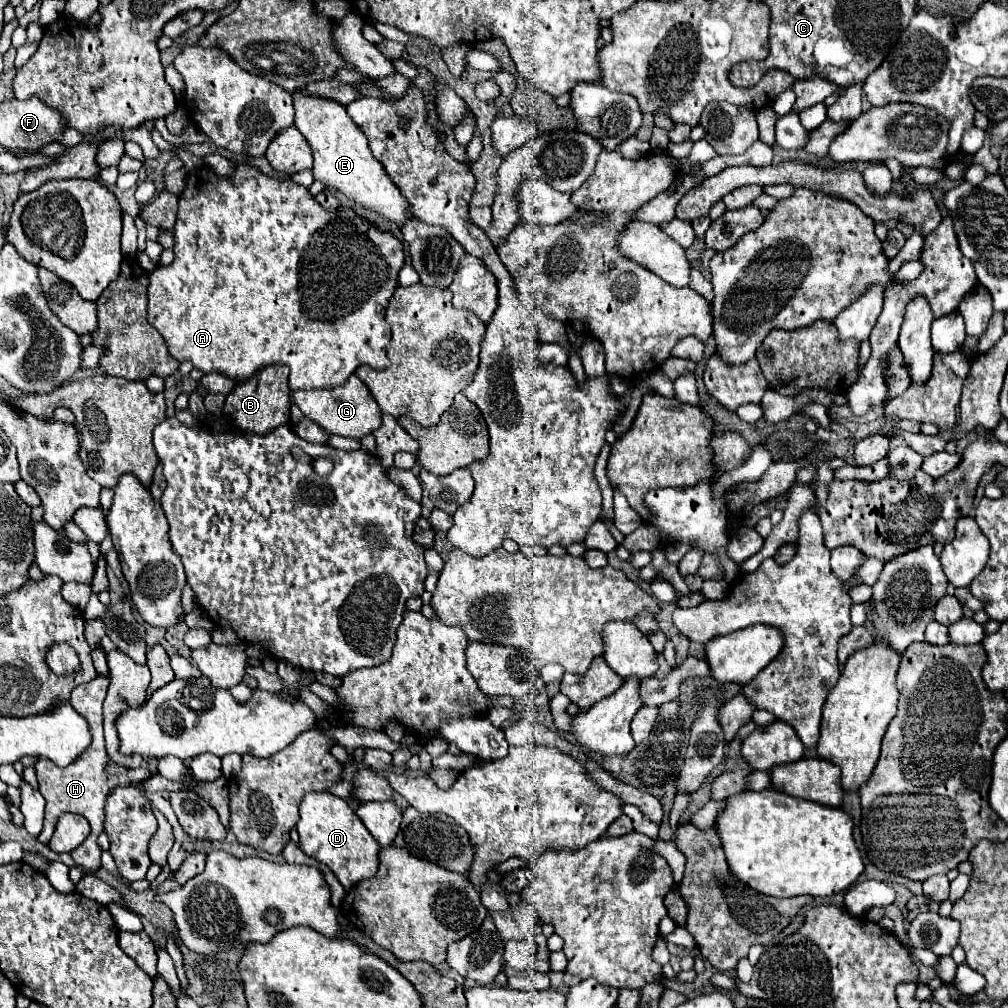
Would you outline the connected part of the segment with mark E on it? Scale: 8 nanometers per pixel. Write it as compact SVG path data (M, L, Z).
M302 90L292 92L292 98L296 110L294 126L304 134L312 148L314 180L324 182L328 188L346 194L356 204L376 210L378 214L384 214L388 220L398 222L402 226L410 218L408 202L404 200L404 196L400 196L396 184L386 176L384 168L372 156L366 136L356 128L356 124L352 124L352 118L346 114L346 108L342 104L336 104L334 100L316 98Z

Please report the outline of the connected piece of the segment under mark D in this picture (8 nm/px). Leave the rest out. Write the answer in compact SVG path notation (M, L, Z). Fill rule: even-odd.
M312 792L304 796L304 800L300 802L300 820L296 828L302 850L310 858L326 864L340 880L344 890L350 890L360 880L366 880L372 874L376 874L380 846L376 844L374 836L364 828L364 824L346 800L330 792Z

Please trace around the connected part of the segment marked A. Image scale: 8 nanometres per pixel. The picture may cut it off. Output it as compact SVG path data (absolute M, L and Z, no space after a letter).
M234 164L232 176L218 176L210 166L200 166L196 170L190 170L186 176L186 188L180 194L180 206L178 206L178 220L174 224L174 262L170 266L158 266L148 278L148 322L164 336L168 352L176 356L178 362L190 360L194 362L194 368L208 372L220 372L226 374L238 382L244 382L250 378L258 368L264 368L268 364L288 364L290 366L290 388L334 388L348 380L350 374L362 364L384 370L388 368L390 360L386 358L386 346L390 342L390 326L384 320L388 302L398 288L398 272L404 266L404 246L402 242L388 230L374 226L372 234L372 222L366 218L360 218L352 208L338 206L334 212L322 208L316 204L314 196L308 192L308 188L292 182L292 180L276 180L266 174L262 174L258 168L248 164Z

